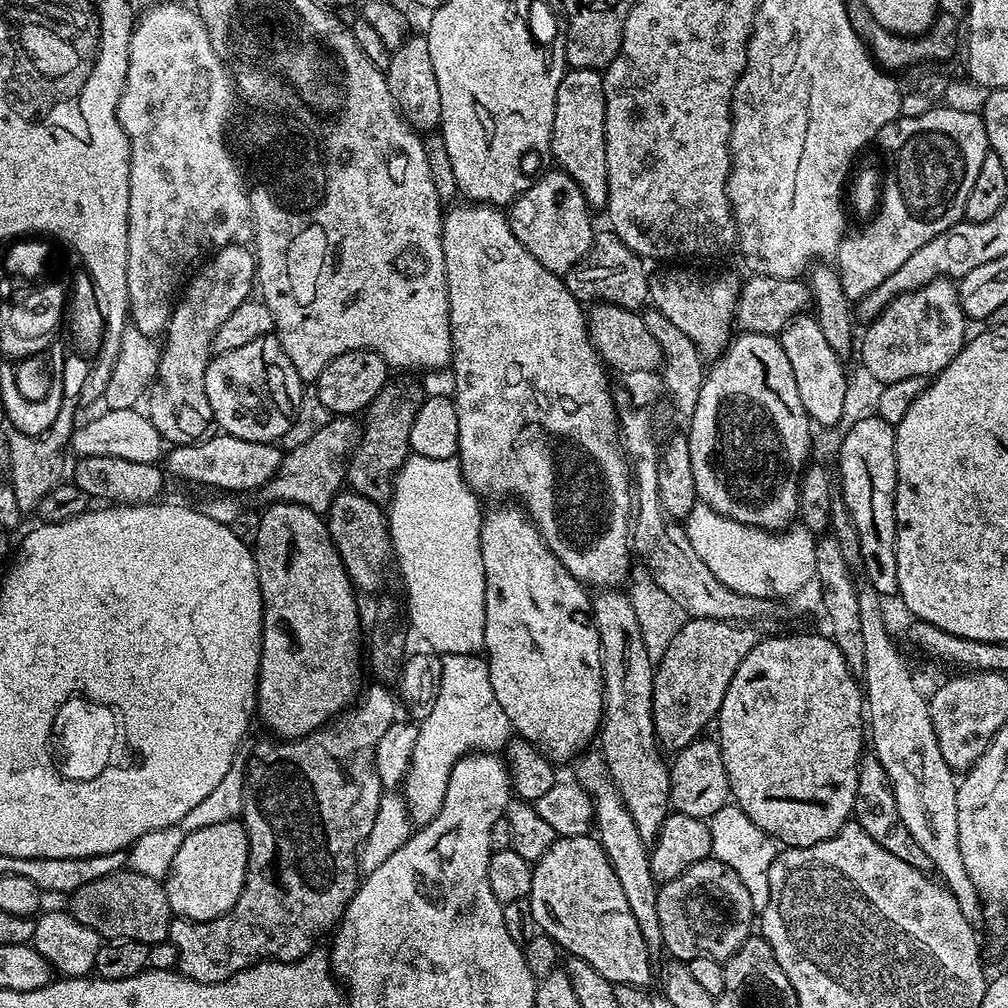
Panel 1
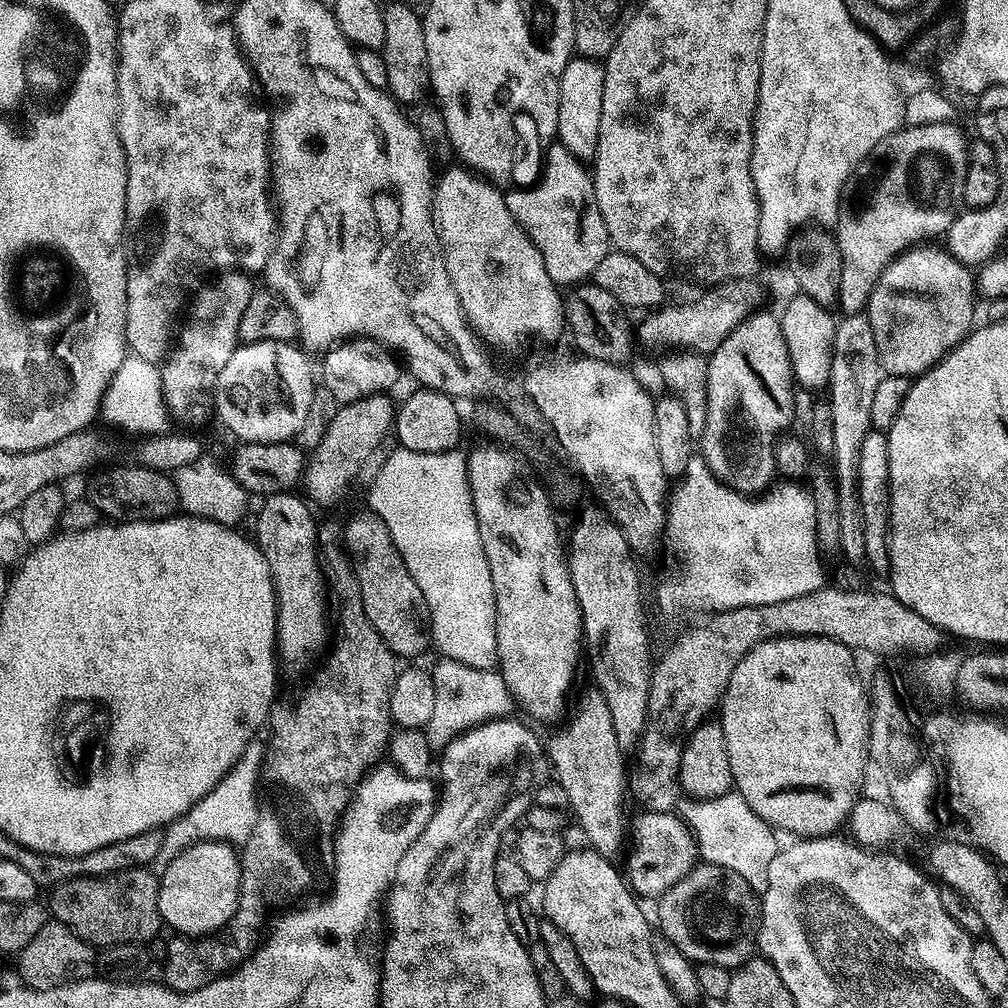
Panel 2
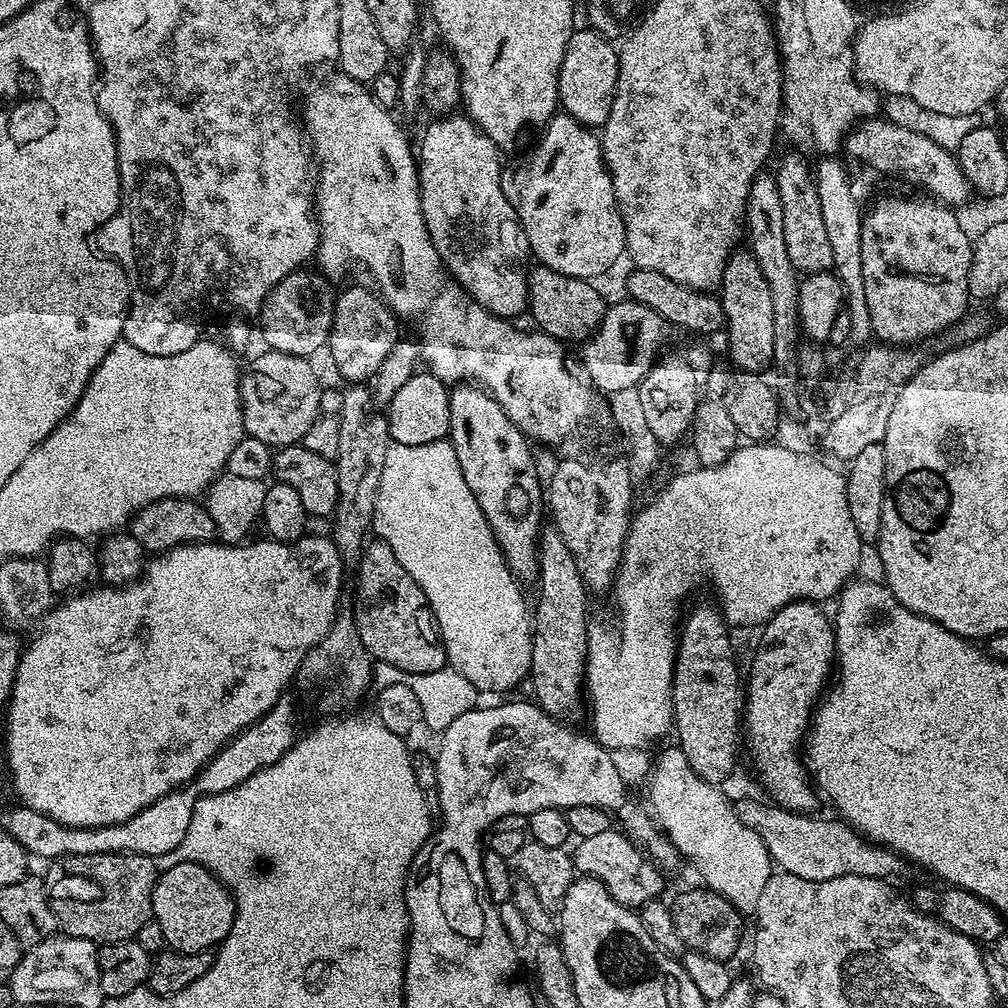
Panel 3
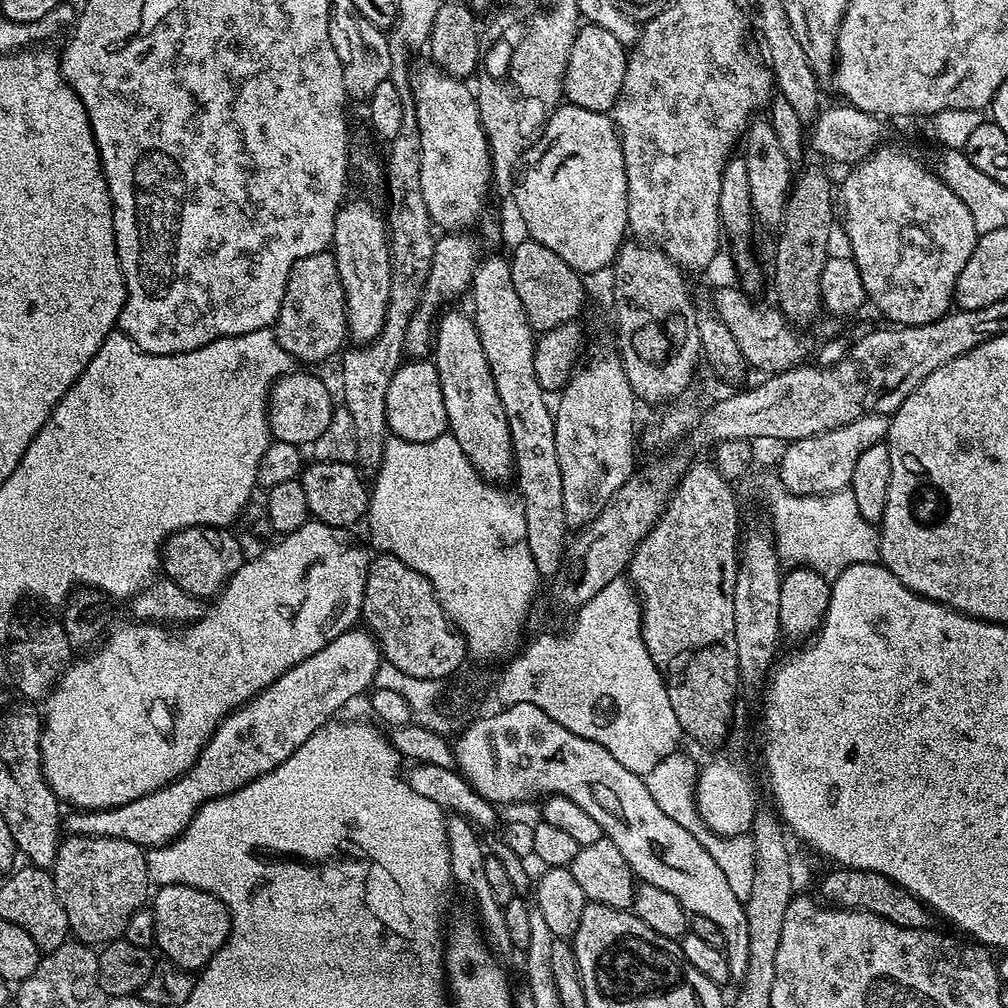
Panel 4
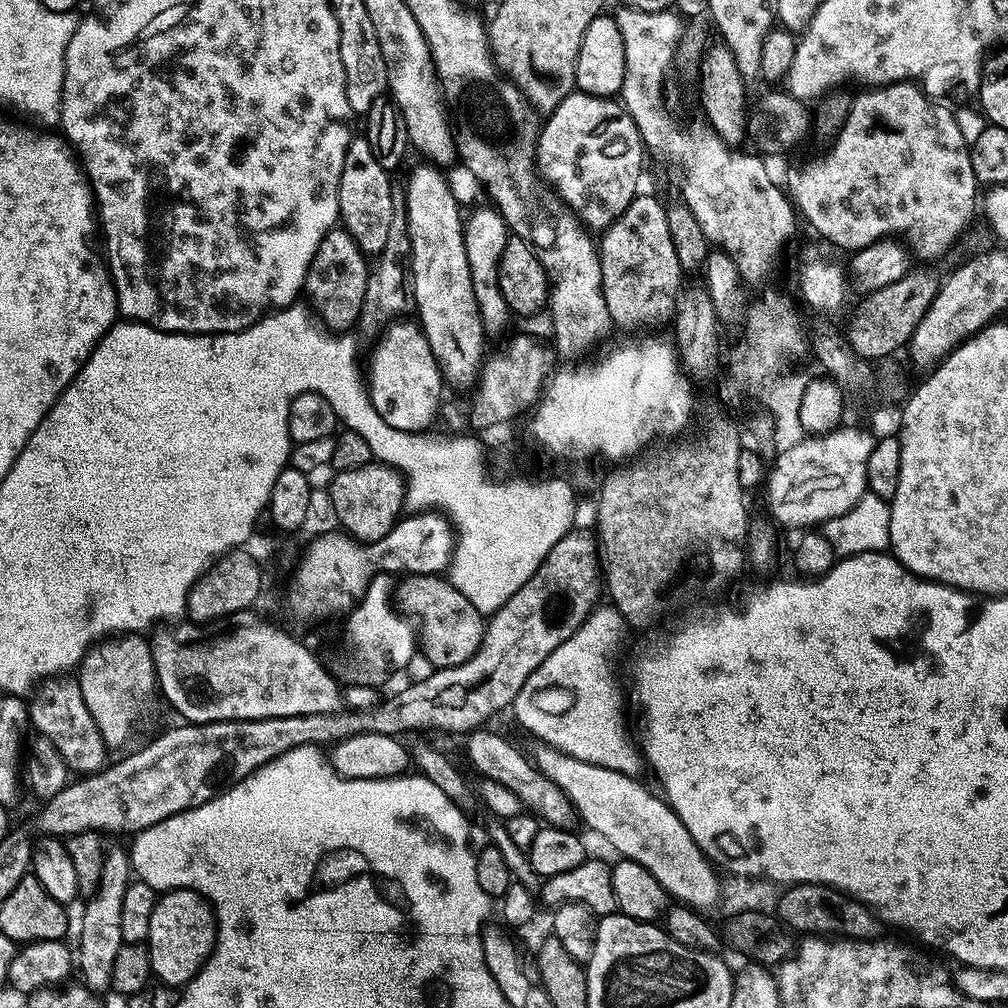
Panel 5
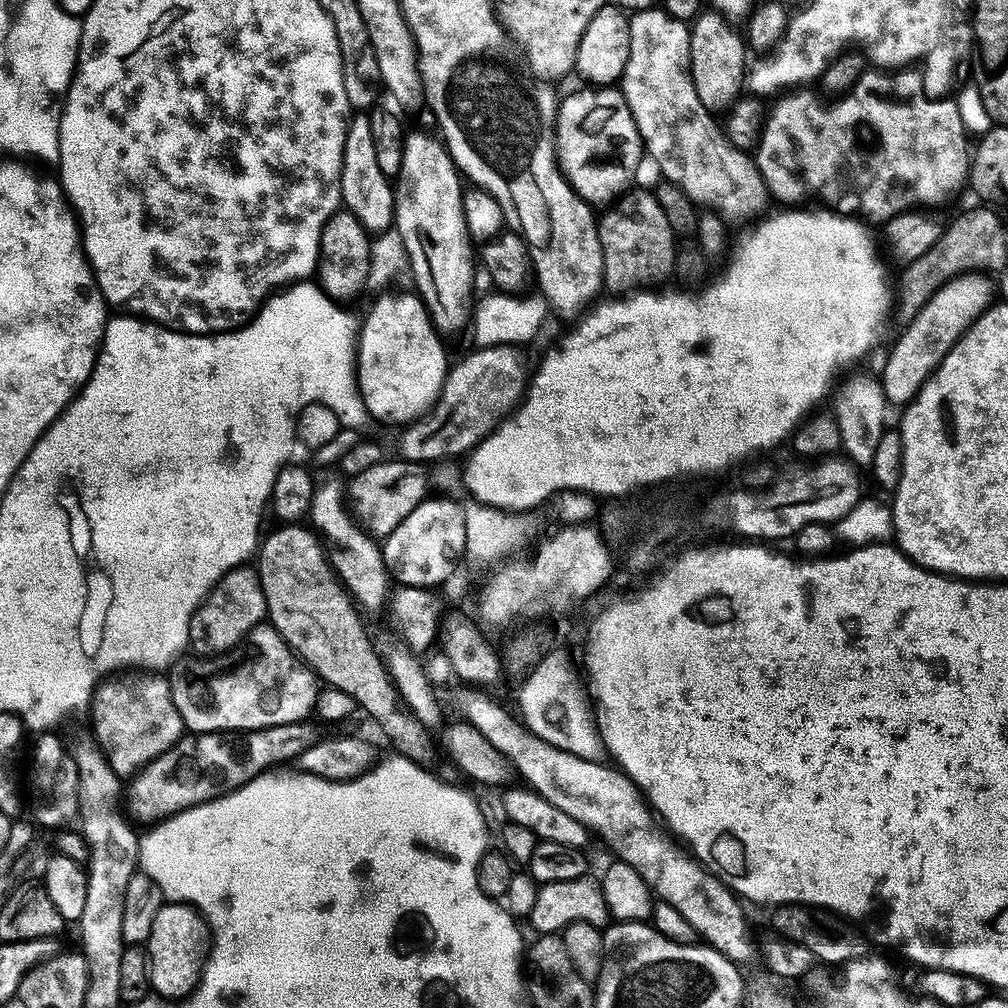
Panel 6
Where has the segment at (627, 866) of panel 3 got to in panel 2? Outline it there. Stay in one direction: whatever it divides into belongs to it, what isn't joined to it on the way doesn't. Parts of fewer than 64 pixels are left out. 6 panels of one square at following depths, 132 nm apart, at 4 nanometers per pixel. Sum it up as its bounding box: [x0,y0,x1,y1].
[626,810,698,898]

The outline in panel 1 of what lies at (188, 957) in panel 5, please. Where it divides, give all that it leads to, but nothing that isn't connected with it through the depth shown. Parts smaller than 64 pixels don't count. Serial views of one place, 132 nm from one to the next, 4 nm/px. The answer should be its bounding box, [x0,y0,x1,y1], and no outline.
[162,819,250,920]

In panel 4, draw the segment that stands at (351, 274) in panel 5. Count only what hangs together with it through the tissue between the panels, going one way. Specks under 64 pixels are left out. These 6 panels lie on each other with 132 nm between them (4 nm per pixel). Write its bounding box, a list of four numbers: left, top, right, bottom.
[274,251,348,366]

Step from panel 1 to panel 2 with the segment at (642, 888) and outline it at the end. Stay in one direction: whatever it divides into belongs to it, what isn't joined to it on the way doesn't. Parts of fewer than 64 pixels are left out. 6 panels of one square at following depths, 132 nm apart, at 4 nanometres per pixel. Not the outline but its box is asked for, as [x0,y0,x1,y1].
[546,686,626,857]

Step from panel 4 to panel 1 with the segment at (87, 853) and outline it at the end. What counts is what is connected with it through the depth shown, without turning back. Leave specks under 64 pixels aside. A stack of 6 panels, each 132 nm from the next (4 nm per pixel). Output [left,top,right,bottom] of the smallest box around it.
[70,870,174,946]

